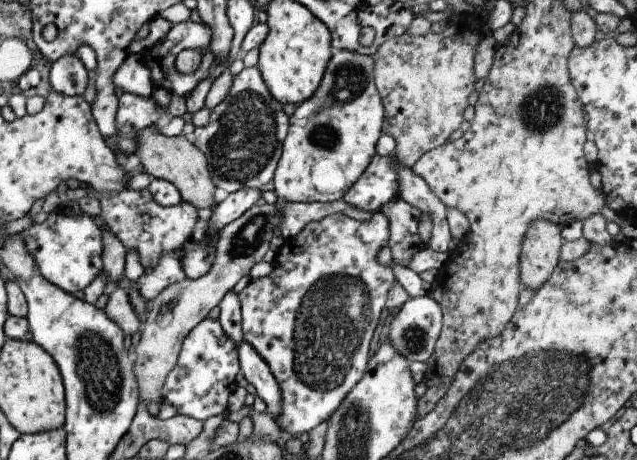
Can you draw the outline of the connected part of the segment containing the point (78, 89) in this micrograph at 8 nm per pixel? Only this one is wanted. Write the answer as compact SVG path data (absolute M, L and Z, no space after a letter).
M64 54L50 65L48 72L50 89L63 96L82 96L90 78L75 54Z

